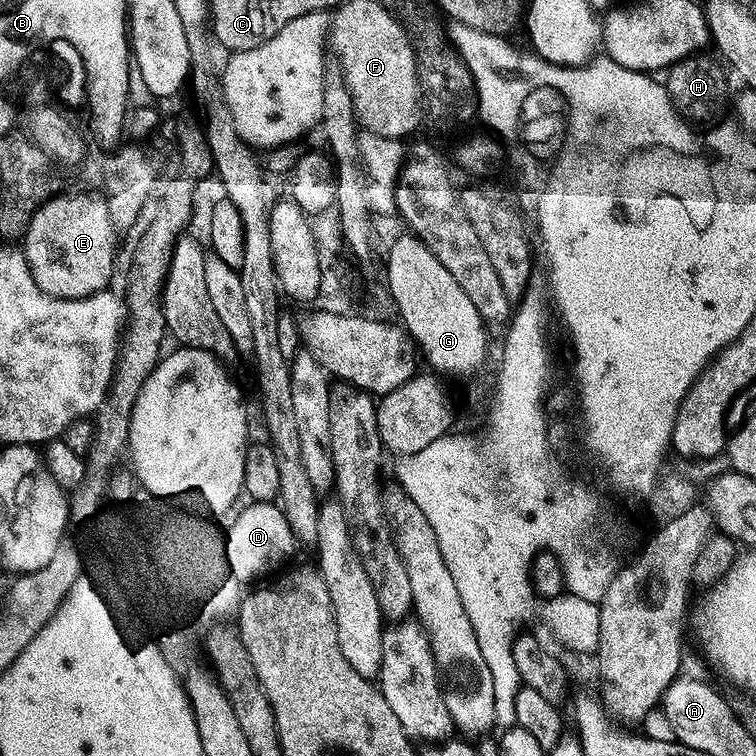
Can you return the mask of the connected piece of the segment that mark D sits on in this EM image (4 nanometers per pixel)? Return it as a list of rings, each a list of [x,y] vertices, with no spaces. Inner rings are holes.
[[[252,502],[248,506],[249,508],[242,509],[240,513],[237,511],[231,517],[232,525],[229,526],[228,532],[226,531],[224,556],[228,560],[233,581],[256,580],[259,576],[266,575],[271,568],[278,567],[295,550],[298,542],[298,536],[292,532],[280,506],[272,502]]]

